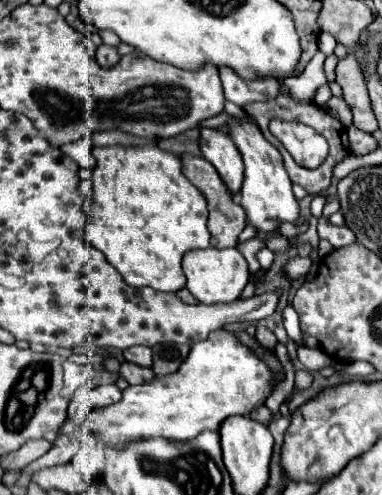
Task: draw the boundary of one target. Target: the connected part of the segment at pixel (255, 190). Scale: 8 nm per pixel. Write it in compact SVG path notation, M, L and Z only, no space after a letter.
M229 120L229 136L235 142L245 164L245 182L239 194L239 204L245 208L247 220L259 230L259 236L267 238L267 248L273 252L283 252L289 248L289 240L283 236L271 236L271 232L279 222L295 222L299 216L299 206L291 192L291 180L283 168L283 158L279 150L265 140L255 124Z

